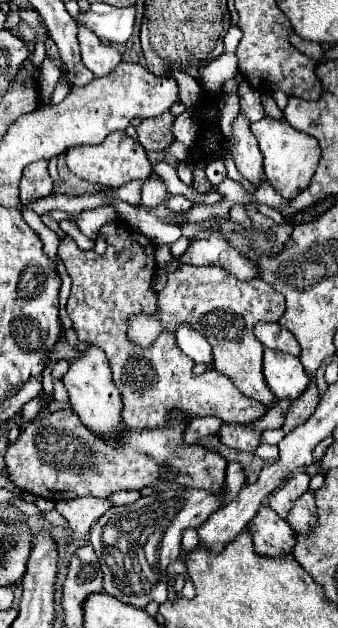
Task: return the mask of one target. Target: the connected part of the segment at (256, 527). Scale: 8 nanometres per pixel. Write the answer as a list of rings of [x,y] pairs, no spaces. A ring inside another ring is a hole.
[[[265,504],[259,506],[255,518],[247,524],[247,532],[253,538],[255,552],[263,558],[287,556],[295,546],[295,536],[287,522]]]

